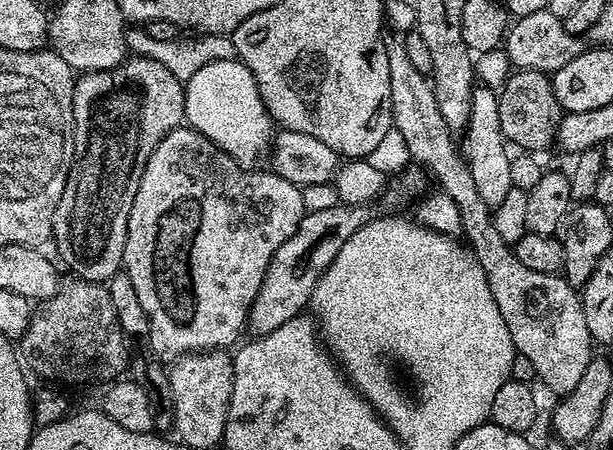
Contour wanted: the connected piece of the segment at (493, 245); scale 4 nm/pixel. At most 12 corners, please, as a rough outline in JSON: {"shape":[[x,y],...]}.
{"shape":[[386,35],[393,128],[459,206],[517,355],[566,396],[595,341],[578,289],[495,231],[430,77]]}

